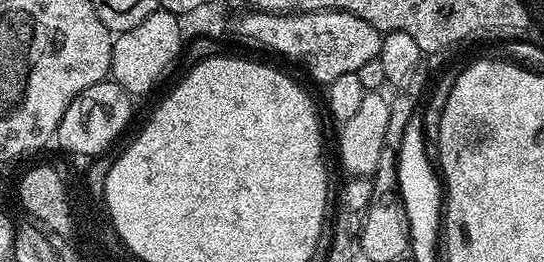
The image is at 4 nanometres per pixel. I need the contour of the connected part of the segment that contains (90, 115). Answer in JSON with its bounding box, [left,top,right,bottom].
[54,81,132,157]

